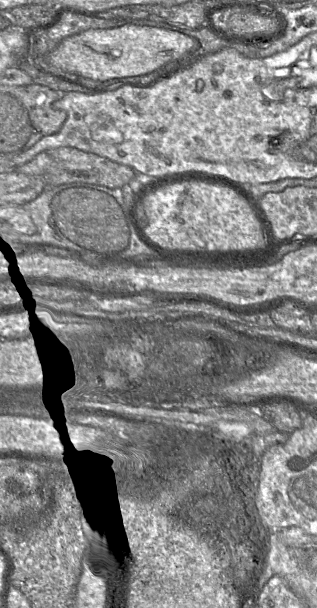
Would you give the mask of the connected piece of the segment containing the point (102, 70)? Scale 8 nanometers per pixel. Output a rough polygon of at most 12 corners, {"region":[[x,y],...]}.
{"region":[[125,25],[69,36],[48,63],[96,81],[187,67],[198,43]]}

